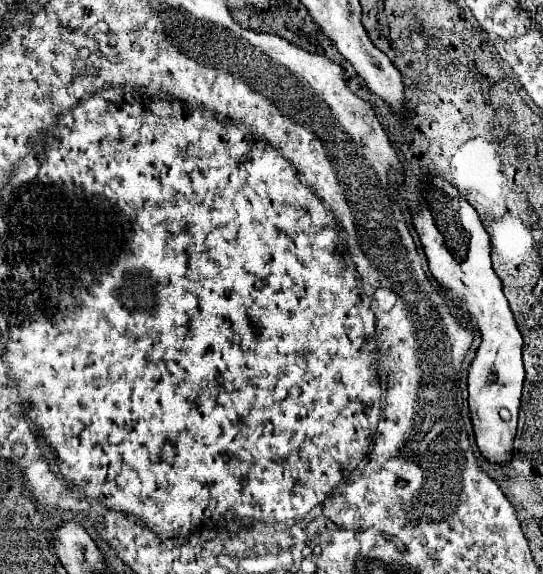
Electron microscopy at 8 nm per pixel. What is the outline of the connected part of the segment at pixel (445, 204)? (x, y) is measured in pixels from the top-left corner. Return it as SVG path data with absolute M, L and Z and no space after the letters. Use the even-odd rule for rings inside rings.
M432 173L430 181L424 181L424 185L418 185L418 209L412 211L414 227L418 231L418 237L422 241L424 253L428 257L430 271L434 279L448 291L448 297L458 305L462 317L468 321L468 325L476 331L480 331L480 347L468 367L468 403L470 403L470 417L474 425L474 435L476 435L476 445L480 453L488 461L508 461L512 455L512 443L516 435L516 419L518 419L518 409L520 409L520 397L522 397L522 383L524 383L524 367L522 367L522 335L516 327L514 315L508 307L508 301L502 293L502 281L492 269L490 263L490 237L482 227L482 221L474 207L464 201L456 187L444 181L440 173ZM506 407L512 413L510 421L502 421L498 411Z

